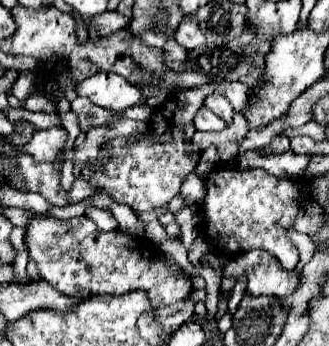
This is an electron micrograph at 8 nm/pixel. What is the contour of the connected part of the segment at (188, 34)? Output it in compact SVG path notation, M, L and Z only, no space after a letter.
M185 17L183 19L183 25L179 25L179 29L175 31L175 41L179 45L183 45L185 49L195 49L195 47L205 43L205 35L201 33L195 17Z

